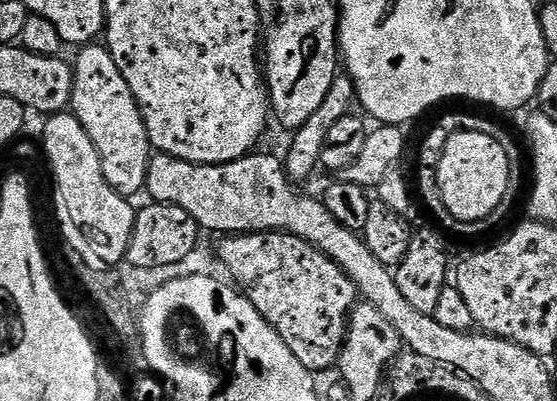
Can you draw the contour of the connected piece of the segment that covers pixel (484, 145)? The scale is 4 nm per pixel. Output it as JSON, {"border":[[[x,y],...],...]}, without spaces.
{"border":[[[454,131],[437,162],[437,181],[443,202],[456,220],[475,222],[487,218],[507,194],[509,163],[503,146],[482,132]]]}

